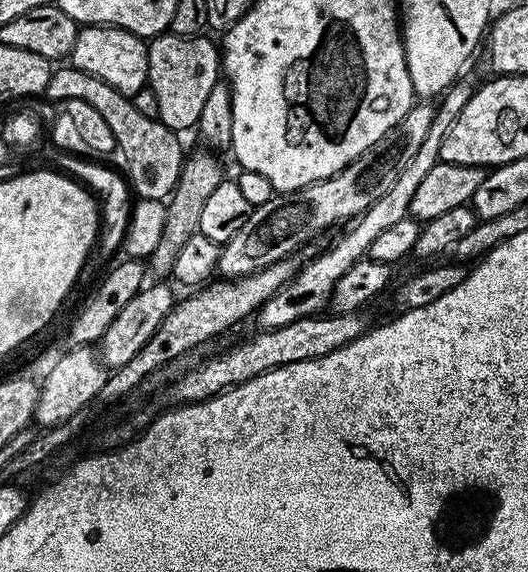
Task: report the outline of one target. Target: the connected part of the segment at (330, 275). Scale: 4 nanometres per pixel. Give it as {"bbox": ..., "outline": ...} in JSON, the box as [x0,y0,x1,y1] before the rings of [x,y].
{"bbox":[257,79,476,329],"outline":[[[460,79],[446,93],[442,94],[437,105],[435,118],[429,127],[429,135],[425,135],[425,143],[421,143],[417,155],[413,155],[413,159],[409,159],[409,163],[405,163],[405,168],[402,169],[401,175],[397,175],[393,187],[389,187],[389,191],[385,191],[385,195],[381,195],[381,199],[377,199],[377,203],[373,203],[358,217],[350,226],[352,229],[344,237],[337,238],[324,253],[317,254],[304,269],[302,266],[296,272],[295,278],[289,283],[285,283],[285,287],[281,287],[281,291],[274,293],[260,307],[257,314],[259,329],[285,327],[285,323],[293,323],[322,314],[330,306],[331,292],[333,287],[337,287],[337,279],[341,279],[341,275],[345,275],[345,271],[349,271],[349,267],[353,267],[353,263],[362,261],[367,256],[373,239],[377,239],[377,235],[381,235],[381,231],[386,231],[392,223],[401,223],[401,219],[408,217],[417,186],[421,184],[421,179],[425,179],[426,173],[433,171],[435,164],[441,160],[439,155],[441,143],[453,127],[457,115],[465,107],[465,103],[469,103],[469,99],[473,99],[476,88],[476,82]]]}

